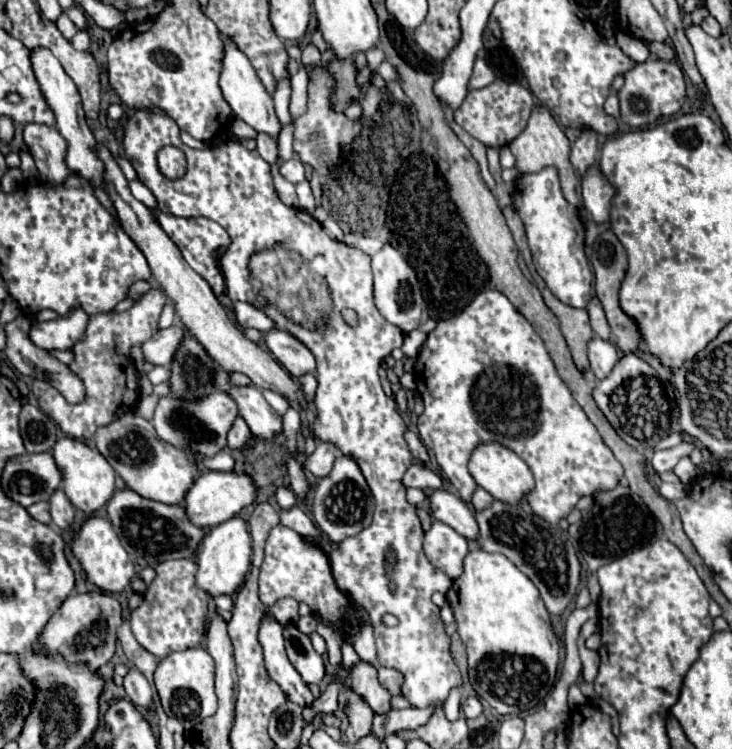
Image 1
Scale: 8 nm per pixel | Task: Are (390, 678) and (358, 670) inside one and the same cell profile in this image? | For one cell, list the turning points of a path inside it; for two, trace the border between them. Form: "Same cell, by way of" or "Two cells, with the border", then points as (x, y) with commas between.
Two cells, with the border (377, 666), (380, 683), (390, 692), (391, 696)

